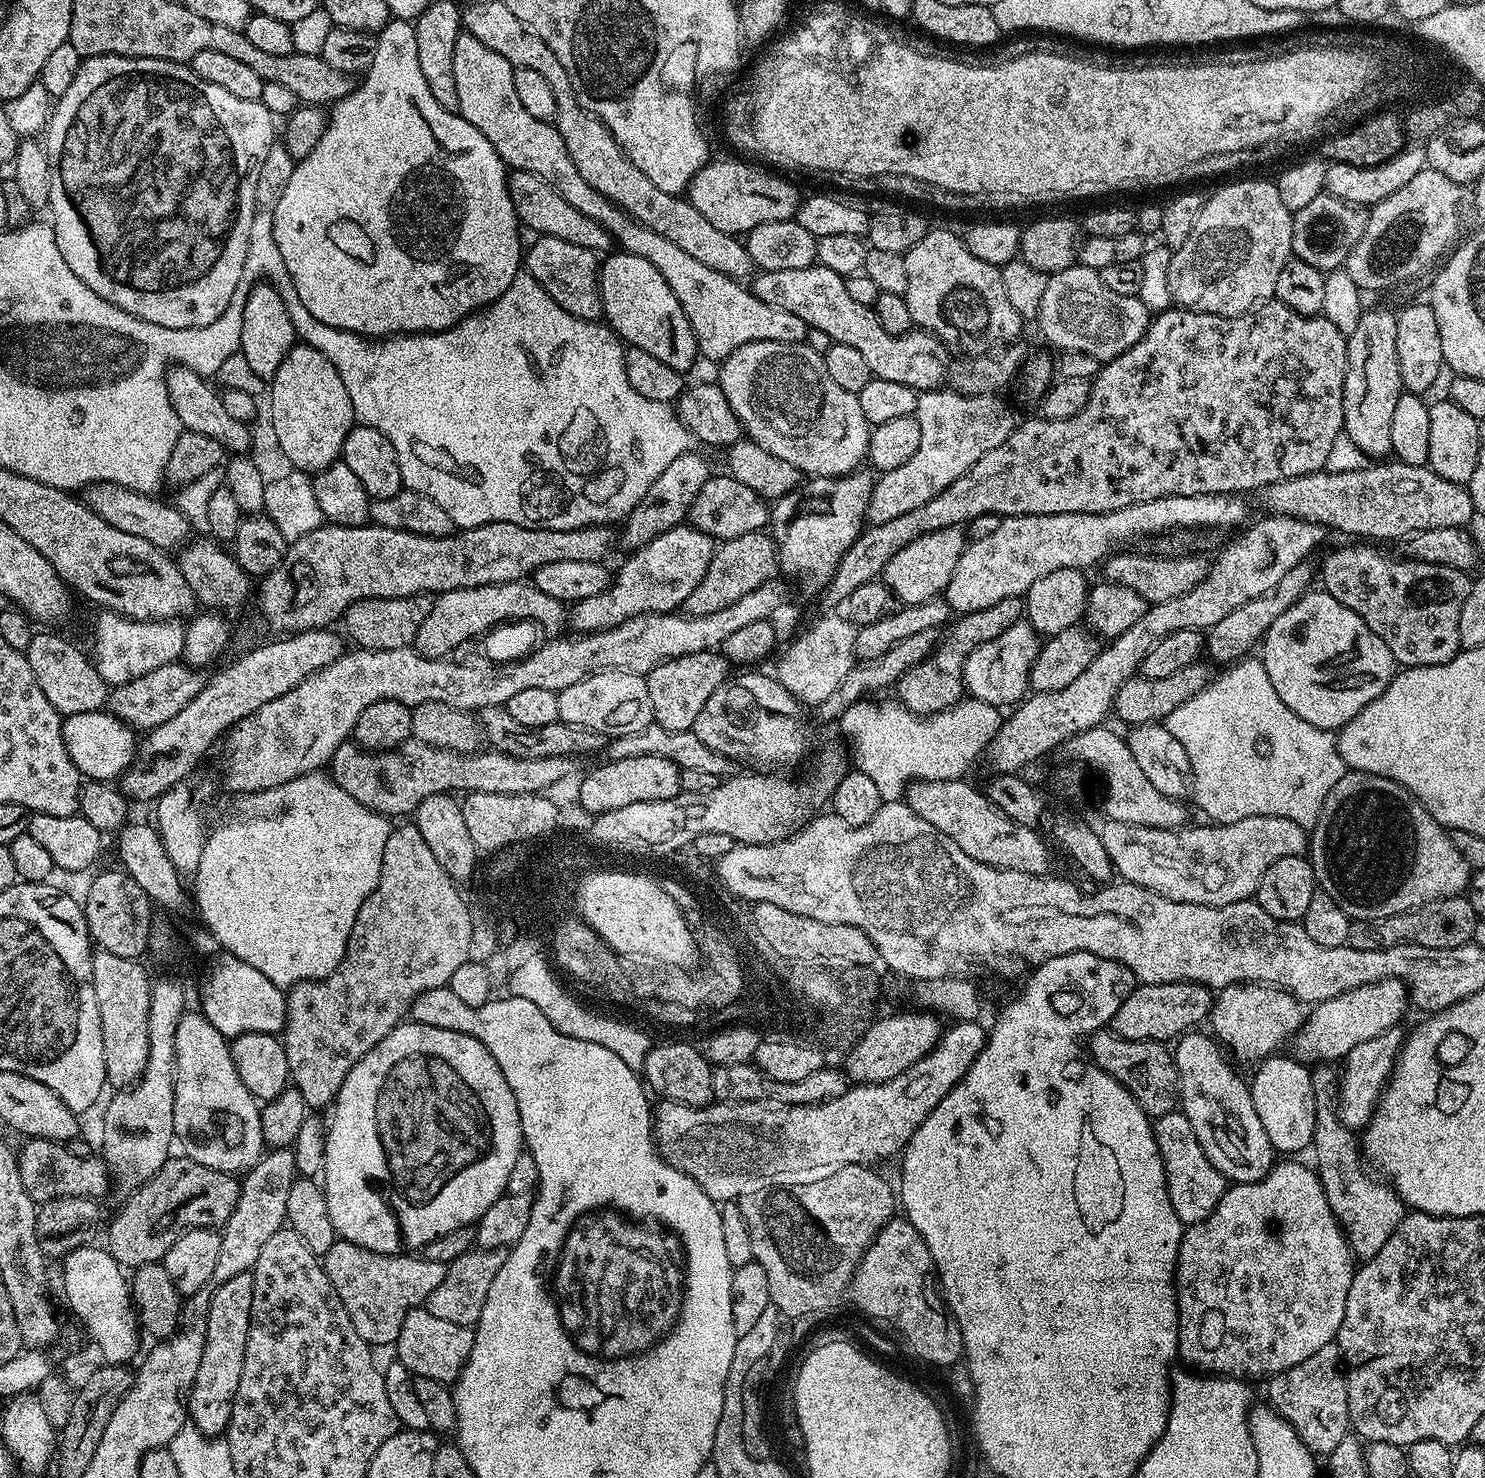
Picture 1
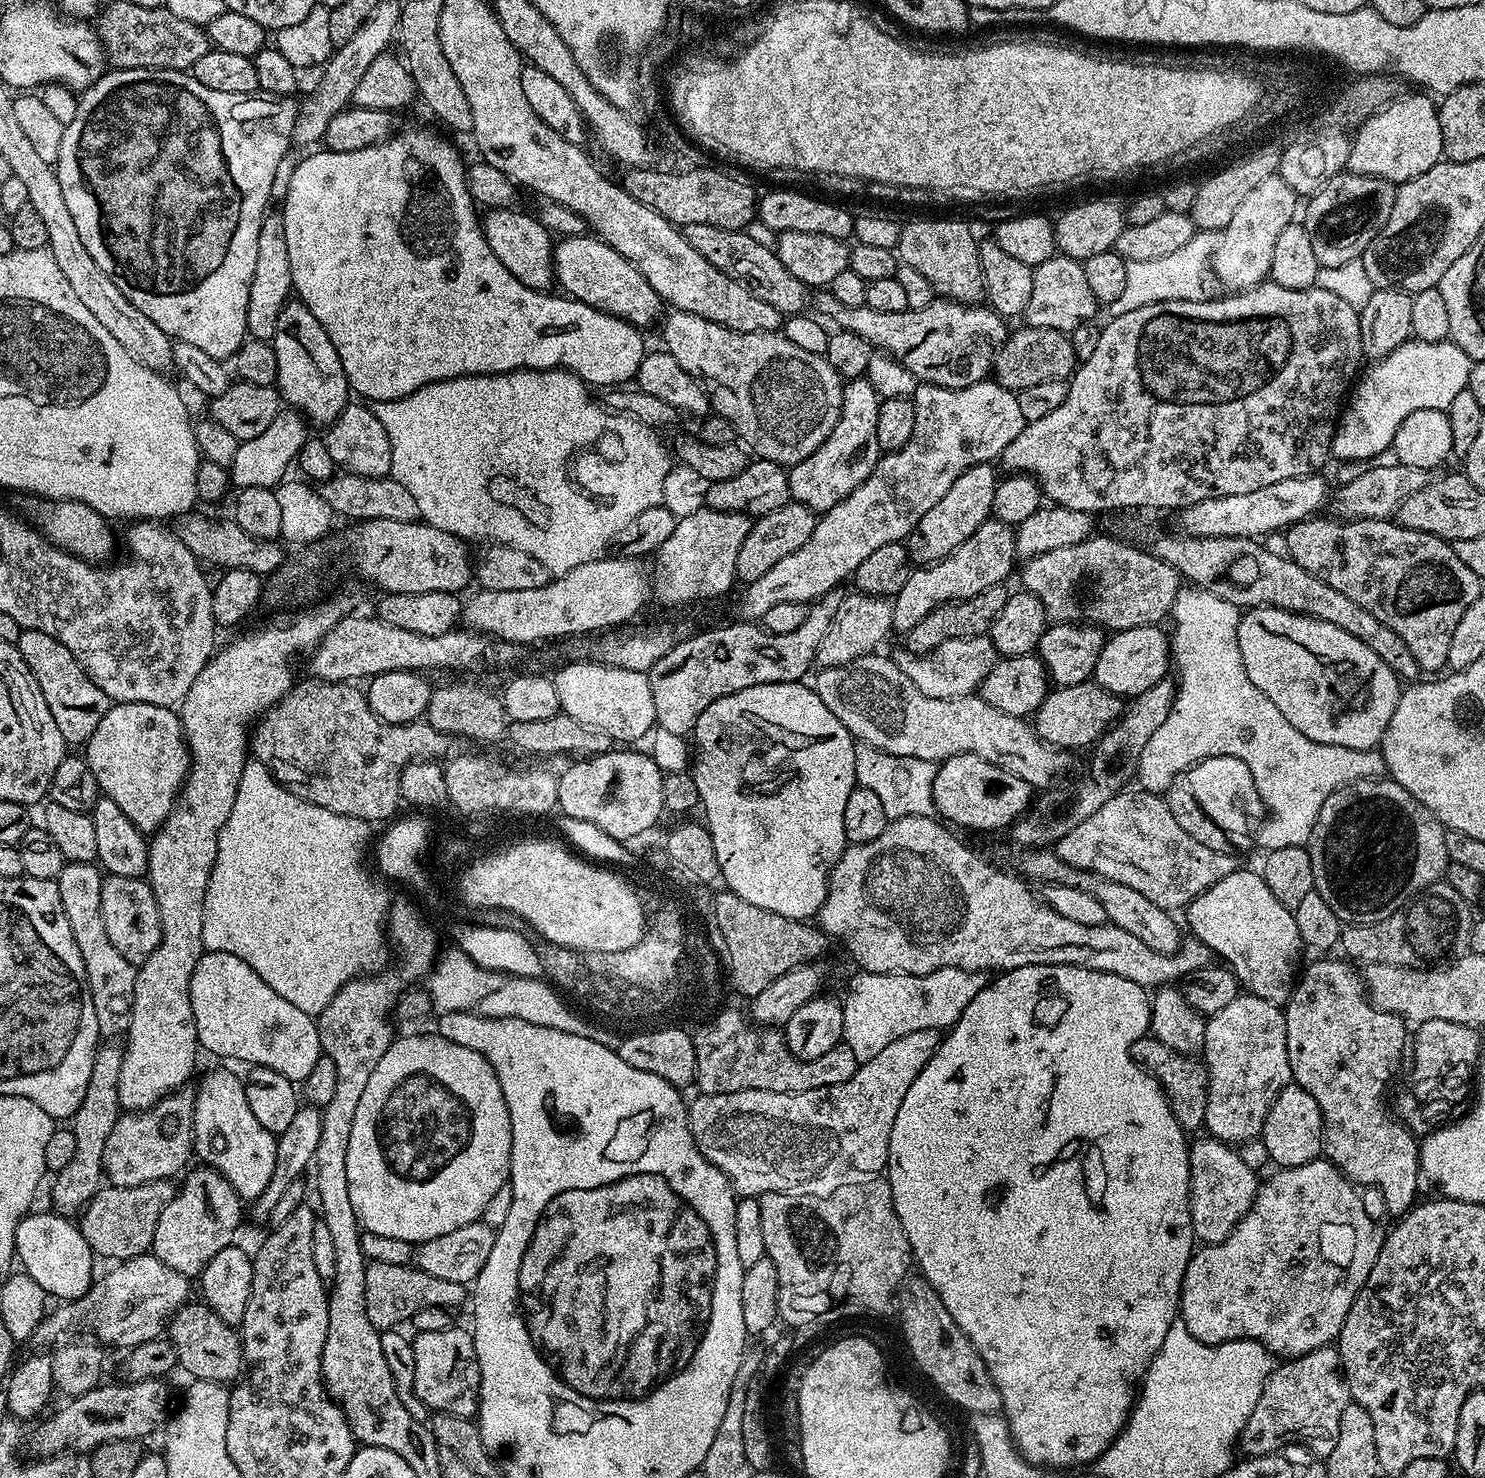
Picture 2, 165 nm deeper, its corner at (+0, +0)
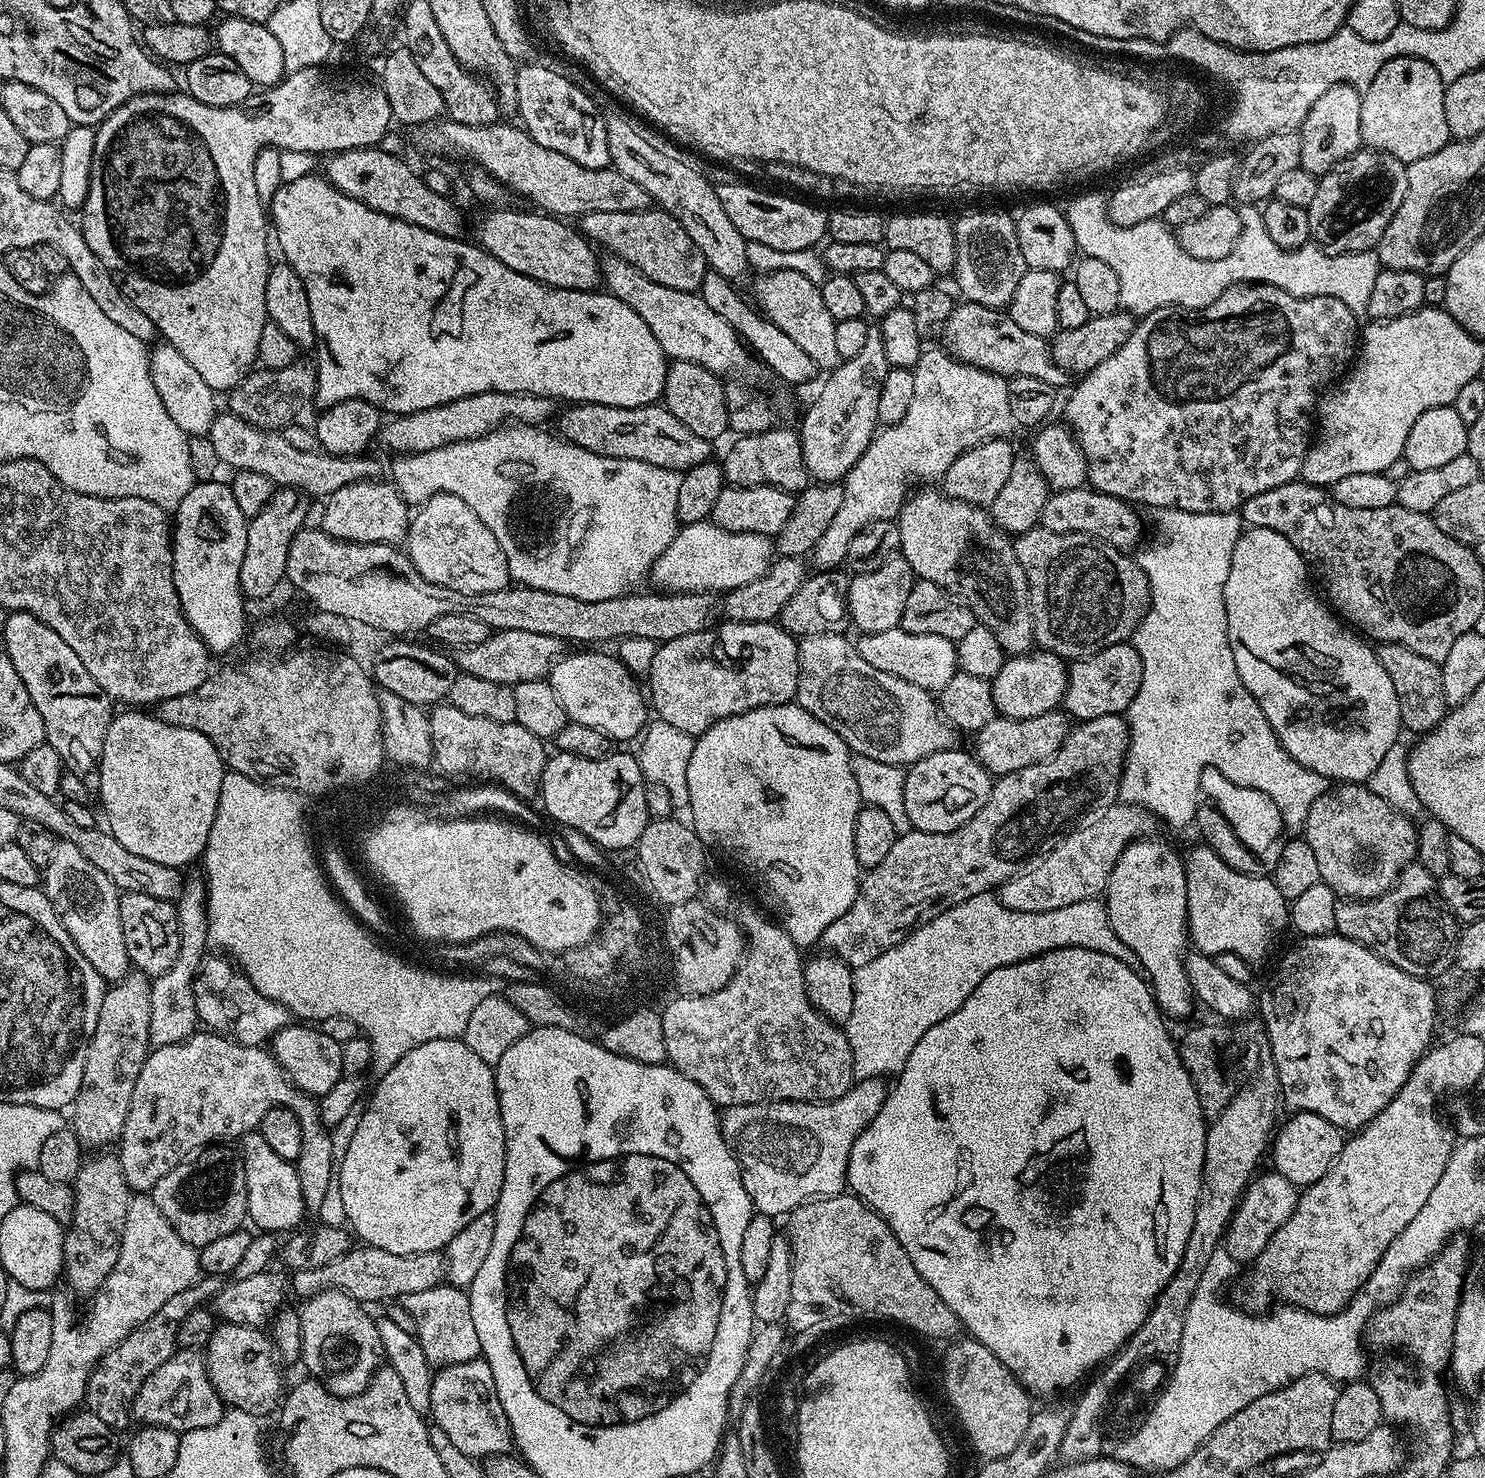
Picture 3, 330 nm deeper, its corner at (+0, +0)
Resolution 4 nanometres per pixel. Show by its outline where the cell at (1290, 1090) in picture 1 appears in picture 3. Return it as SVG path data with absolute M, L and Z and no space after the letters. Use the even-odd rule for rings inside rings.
M1293 1111L1291 1115L1292 1117L1285 1124L1283 1121L1275 1129L1274 1139L1270 1144L1271 1167L1290 1183L1307 1186L1318 1182L1318 1178L1322 1178L1322 1174L1330 1170L1330 1166L1342 1150L1346 1136L1341 1129L1335 1128L1326 1118L1313 1112Z

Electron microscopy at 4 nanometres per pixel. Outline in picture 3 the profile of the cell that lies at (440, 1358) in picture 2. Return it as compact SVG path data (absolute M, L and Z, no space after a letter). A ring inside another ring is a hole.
M482 1358L435 1369L430 1386L430 1420L467 1456L487 1458L513 1451L510 1422L506 1418L506 1410L502 1410L502 1402L494 1386L494 1374Z

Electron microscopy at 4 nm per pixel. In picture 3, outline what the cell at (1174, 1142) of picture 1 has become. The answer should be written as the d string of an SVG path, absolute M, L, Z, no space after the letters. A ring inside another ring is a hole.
M1274 1170L1257 1175L1245 1188L1243 1196L1236 1205L1236 1212L1228 1221L1228 1231L1224 1233L1222 1246L1237 1262L1251 1262L1266 1250L1272 1235L1292 1217L1298 1199L1297 1185L1290 1183L1282 1174Z

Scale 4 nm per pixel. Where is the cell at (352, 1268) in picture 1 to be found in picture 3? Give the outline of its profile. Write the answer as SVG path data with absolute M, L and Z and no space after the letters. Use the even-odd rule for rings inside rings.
M441 1282L430 1290L418 1290L418 1294L406 1294L398 1303L410 1310L414 1322L418 1322L418 1334L422 1350L433 1366L457 1364L475 1360L481 1355L478 1330L474 1326L474 1314L470 1314L470 1298L463 1288Z

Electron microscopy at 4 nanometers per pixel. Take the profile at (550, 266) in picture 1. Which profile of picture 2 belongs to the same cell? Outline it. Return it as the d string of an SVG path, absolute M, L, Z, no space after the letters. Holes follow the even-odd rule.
M516 206L494 208L485 211L482 216L486 242L490 242L490 250L494 250L494 258L522 282L522 286L533 288L539 292L551 289L554 284L552 266L552 250L554 237L546 230L544 223L531 211L519 212Z

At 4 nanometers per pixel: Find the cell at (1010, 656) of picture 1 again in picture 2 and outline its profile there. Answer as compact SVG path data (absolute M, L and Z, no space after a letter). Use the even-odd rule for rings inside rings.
M987 635L967 636L957 640L942 642L934 650L923 654L900 650L894 656L896 665L914 682L922 694L930 698L958 698L959 696L971 696L980 687L980 683L990 674L998 659L996 648Z

